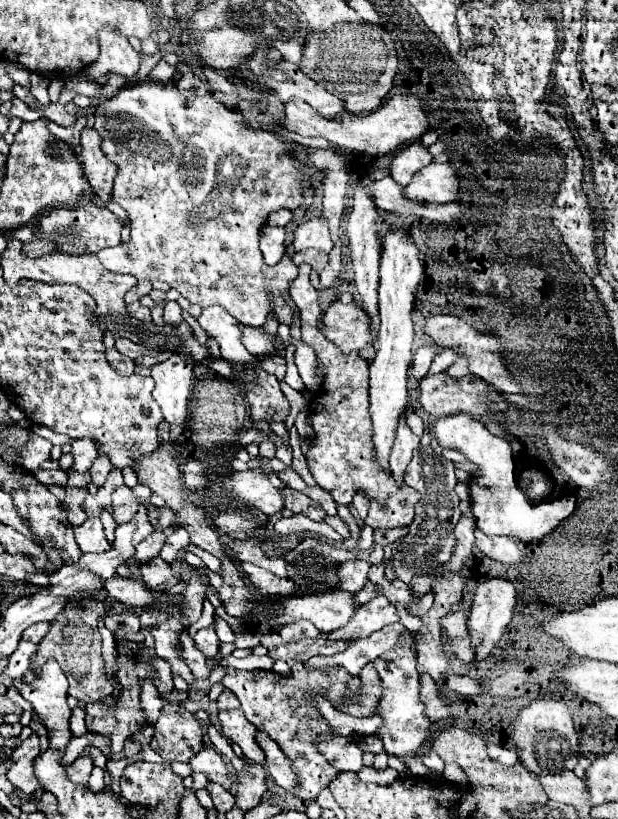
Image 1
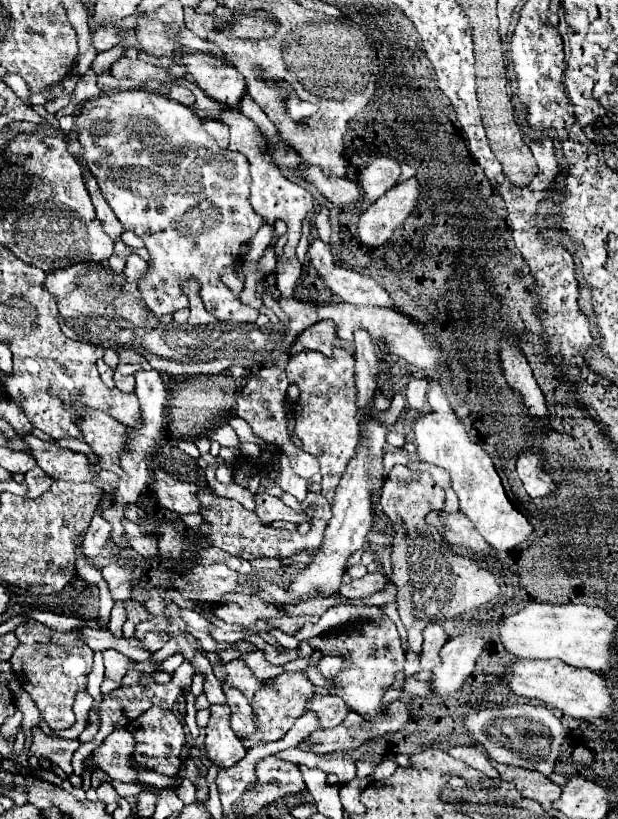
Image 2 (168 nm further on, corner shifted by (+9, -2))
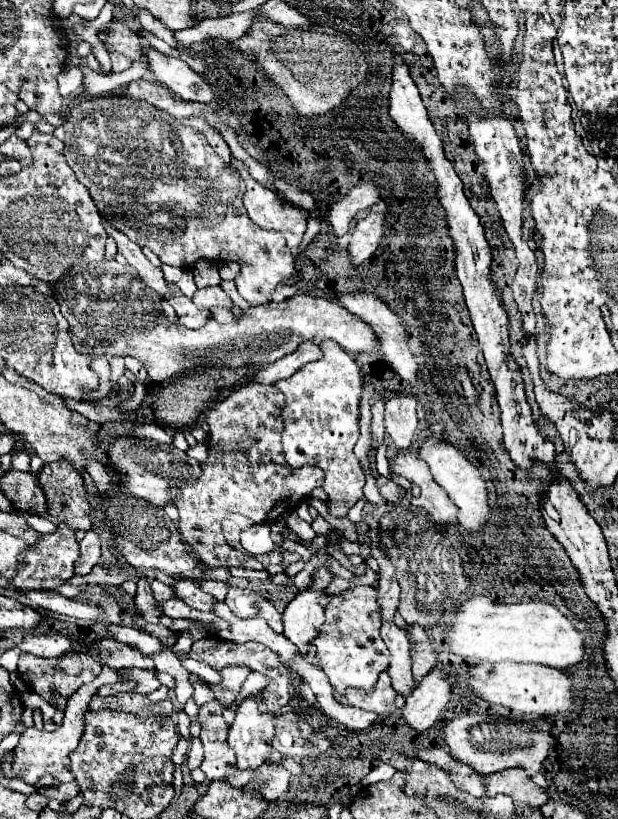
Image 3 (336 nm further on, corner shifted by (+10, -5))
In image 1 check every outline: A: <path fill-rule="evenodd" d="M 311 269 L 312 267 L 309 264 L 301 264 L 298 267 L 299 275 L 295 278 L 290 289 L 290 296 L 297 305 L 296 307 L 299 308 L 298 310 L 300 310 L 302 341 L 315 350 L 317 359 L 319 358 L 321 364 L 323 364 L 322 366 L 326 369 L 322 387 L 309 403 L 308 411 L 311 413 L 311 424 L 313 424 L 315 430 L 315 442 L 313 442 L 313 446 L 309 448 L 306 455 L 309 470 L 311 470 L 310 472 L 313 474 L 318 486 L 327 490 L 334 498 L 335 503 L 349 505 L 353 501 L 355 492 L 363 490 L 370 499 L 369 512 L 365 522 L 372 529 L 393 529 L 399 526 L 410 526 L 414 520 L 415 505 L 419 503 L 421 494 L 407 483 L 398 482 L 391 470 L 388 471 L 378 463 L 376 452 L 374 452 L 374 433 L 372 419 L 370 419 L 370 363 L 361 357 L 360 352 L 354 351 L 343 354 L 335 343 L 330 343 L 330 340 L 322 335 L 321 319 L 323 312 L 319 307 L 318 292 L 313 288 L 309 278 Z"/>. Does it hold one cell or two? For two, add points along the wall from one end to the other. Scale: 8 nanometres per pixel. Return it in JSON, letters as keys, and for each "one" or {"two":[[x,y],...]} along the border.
{"A":"one"}

